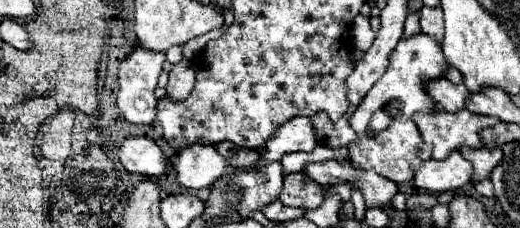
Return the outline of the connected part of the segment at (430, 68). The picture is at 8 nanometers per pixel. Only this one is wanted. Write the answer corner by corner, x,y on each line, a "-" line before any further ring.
430,34
402,36
394,52
390,54
390,64
372,90
364,96
356,112
350,116
350,126
354,128
358,140
348,144
350,164
362,170
376,170
378,174
394,180
408,182
414,174
414,162
428,160
432,156
432,146
424,144
418,126
412,122
416,112
434,112
436,102
426,92
426,84
446,76
450,64
442,54
442,44

